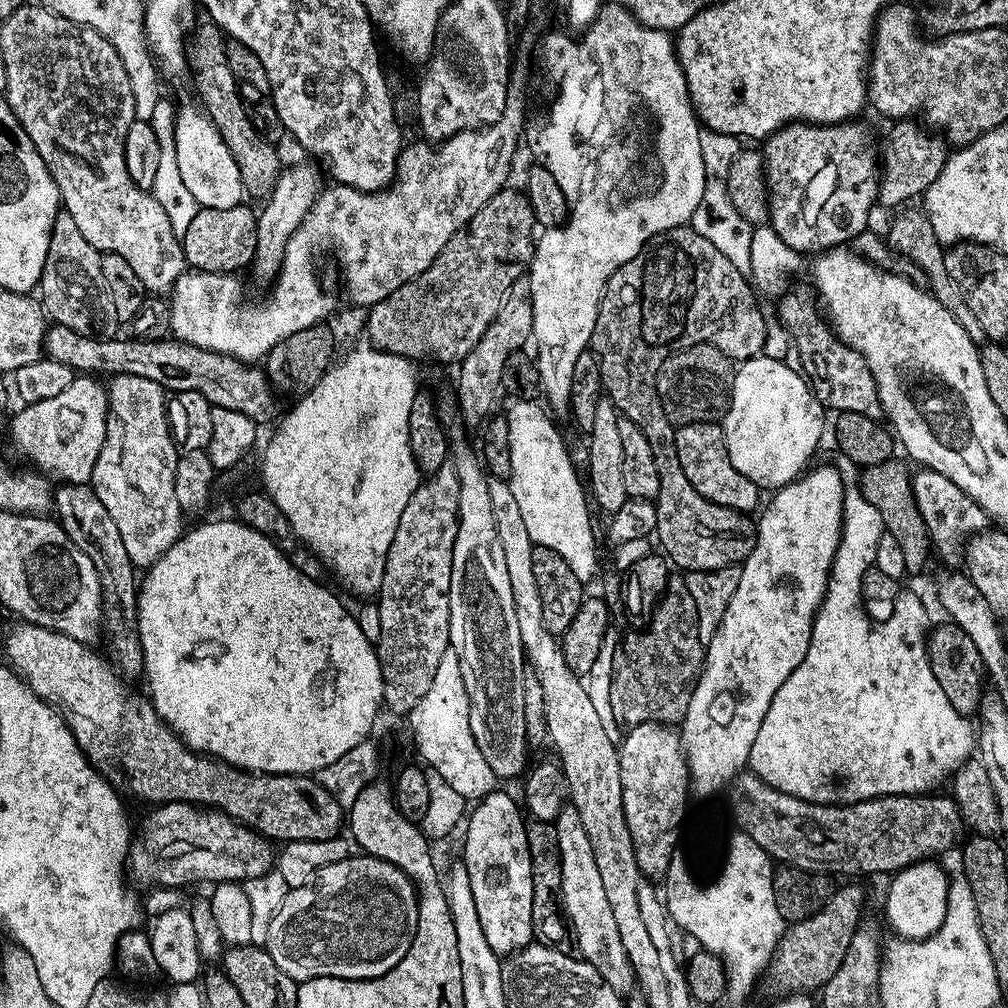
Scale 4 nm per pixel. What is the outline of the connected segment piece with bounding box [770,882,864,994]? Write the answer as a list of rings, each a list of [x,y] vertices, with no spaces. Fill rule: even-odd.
[[[848,882],[844,889],[833,891],[832,897],[810,918],[789,923],[784,929],[784,937],[778,942],[776,953],[772,955],[770,965],[770,976],[772,980],[781,988],[784,994],[808,994],[816,988],[823,989],[823,986],[838,971],[838,966],[842,966],[842,958],[846,958],[846,950],[850,950],[850,938],[861,927],[860,915],[864,912],[864,888],[860,882]]]

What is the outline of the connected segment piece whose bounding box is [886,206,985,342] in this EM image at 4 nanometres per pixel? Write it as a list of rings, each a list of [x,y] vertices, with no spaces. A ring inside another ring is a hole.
[[[908,206],[903,210],[897,211],[896,216],[892,220],[892,226],[886,231],[886,240],[889,245],[899,255],[905,256],[910,262],[921,267],[928,279],[927,291],[936,297],[938,302],[942,302],[942,306],[946,306],[946,310],[950,310],[950,314],[954,314],[954,318],[966,330],[966,334],[970,334],[970,338],[980,342],[985,339],[983,330],[974,318],[973,312],[966,306],[959,293],[958,286],[955,285],[954,279],[950,278],[950,274],[946,272],[944,263],[945,245],[940,243],[940,239],[934,234],[934,226],[930,226],[930,218],[919,207]]]

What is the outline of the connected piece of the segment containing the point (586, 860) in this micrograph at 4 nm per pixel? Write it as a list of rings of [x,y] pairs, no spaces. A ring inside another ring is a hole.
[[[571,806],[561,808],[554,823],[558,834],[558,850],[562,858],[562,898],[566,914],[572,922],[575,947],[578,952],[580,948],[579,955],[582,959],[594,966],[615,992],[623,993],[624,988],[635,983],[636,976],[632,962],[622,946],[618,922],[614,922],[614,910],[610,910],[610,901],[607,900],[606,890],[602,887],[602,874],[598,874],[590,838],[586,838],[580,815]]]

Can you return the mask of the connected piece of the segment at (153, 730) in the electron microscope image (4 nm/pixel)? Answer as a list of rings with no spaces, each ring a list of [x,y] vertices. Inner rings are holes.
[[[20,622],[17,625],[4,644],[4,652],[9,660],[7,663],[17,676],[32,687],[36,696],[55,705],[68,724],[68,729],[74,734],[78,746],[84,751],[85,758],[113,788],[123,789],[125,793],[128,791],[132,796],[141,796],[142,799],[149,800],[149,805],[152,806],[167,804],[170,800],[181,800],[187,804],[224,812],[272,842],[331,840],[341,835],[346,820],[345,809],[319,779],[291,772],[245,772],[243,768],[235,768],[233,764],[217,760],[214,756],[192,751],[156,713],[151,699],[147,695],[139,696],[138,693],[131,692],[124,685],[127,684],[125,677],[101,653],[100,657],[95,652],[95,647],[37,624]]]

